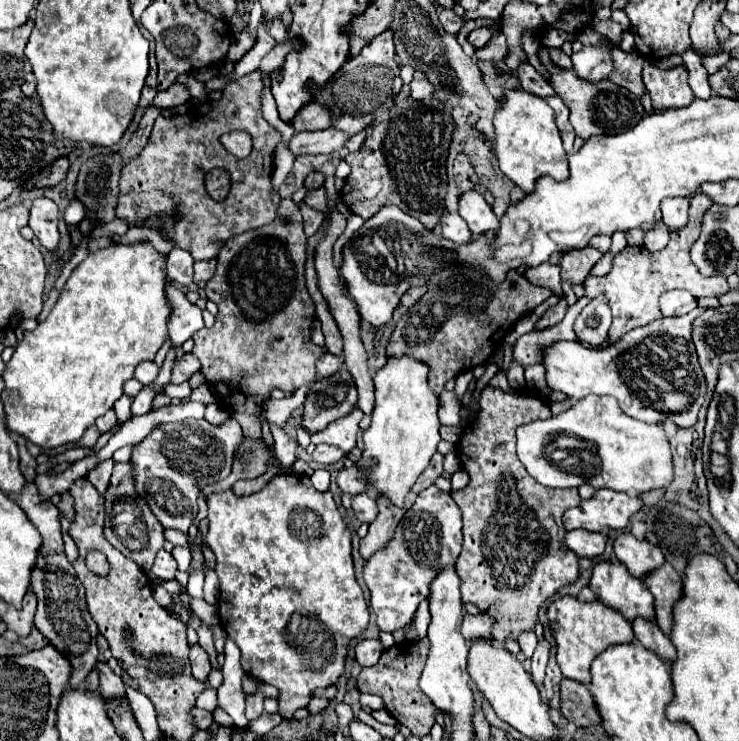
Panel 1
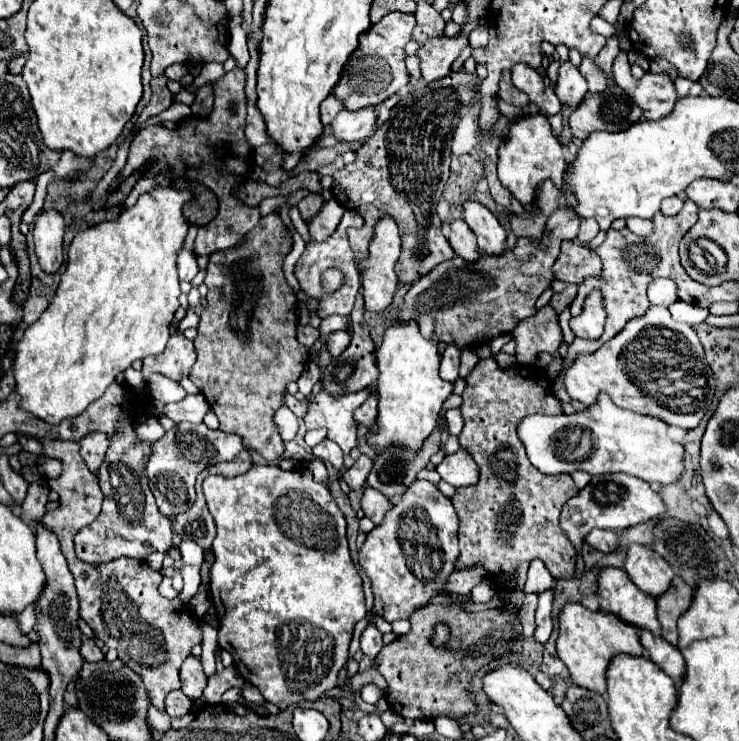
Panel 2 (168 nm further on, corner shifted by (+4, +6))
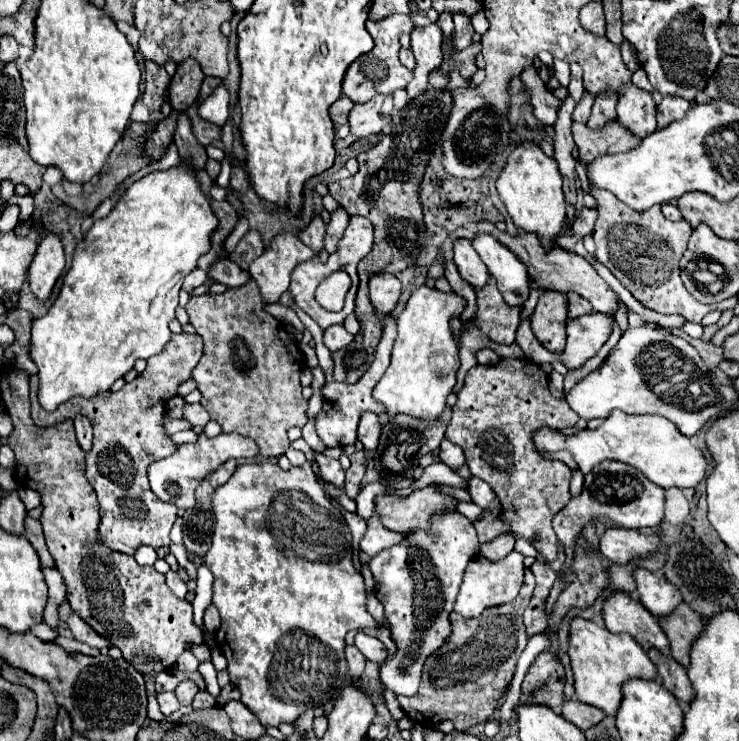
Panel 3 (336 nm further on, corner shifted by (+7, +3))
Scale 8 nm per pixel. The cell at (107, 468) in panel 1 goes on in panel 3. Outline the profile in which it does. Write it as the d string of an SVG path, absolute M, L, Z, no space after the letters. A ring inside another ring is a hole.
M78 416L74 420L74 428L76 428L76 436L78 436L78 444L84 452L92 450L92 426L90 420L84 416Z

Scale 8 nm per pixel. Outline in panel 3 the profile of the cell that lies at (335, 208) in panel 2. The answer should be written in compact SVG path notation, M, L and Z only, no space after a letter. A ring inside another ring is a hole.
M336 208L330 214L330 222L326 226L326 236L324 236L324 248L328 252L334 252L336 250L336 244L338 244L340 236L344 234L346 226L348 226L348 220L350 220L350 216L342 208Z

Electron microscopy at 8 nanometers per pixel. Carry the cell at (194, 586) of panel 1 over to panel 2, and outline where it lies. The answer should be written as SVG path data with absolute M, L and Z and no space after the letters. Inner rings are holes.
M183 539L179 545L179 551L181 551L185 563L189 563L189 565L201 565L203 563L203 549L195 541Z

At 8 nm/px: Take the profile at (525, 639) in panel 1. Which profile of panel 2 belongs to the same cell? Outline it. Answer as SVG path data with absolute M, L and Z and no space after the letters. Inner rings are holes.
M529 593L523 601L523 607L519 609L523 637L533 637L535 633L535 609L537 609L537 593Z

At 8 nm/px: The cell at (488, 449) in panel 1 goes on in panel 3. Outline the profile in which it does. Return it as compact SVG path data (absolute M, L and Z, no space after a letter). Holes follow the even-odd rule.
M502 358L494 366L474 366L466 374L466 382L458 392L458 402L452 408L452 420L446 430L446 438L460 446L466 454L468 468L472 476L478 476L498 496L502 504L500 516L484 510L484 514L474 520L474 528L478 532L480 544L494 540L500 534L512 534L514 540L526 538L546 562L554 562L558 558L558 540L552 530L552 518L558 510L562 510L570 502L570 474L572 470L560 460L544 460L532 444L532 432L542 426L552 428L572 428L578 422L576 412L568 406L566 400L558 400L548 390L548 374L530 360L510 360Z

